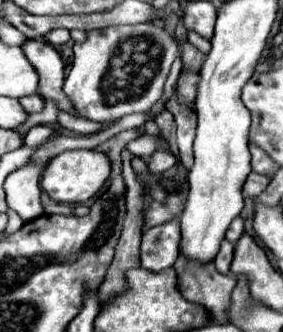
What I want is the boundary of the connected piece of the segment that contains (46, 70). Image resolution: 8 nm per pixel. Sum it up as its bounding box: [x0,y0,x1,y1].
[22,40,72,112]

